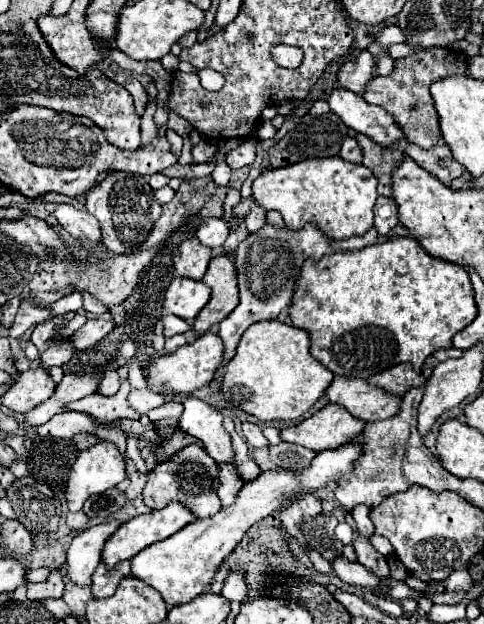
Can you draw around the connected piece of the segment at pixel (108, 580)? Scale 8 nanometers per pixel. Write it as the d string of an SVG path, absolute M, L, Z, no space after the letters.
M125 560L125 562L119 562L119 564L115 564L113 568L107 568L103 562L97 566L97 570L95 570L95 574L93 574L93 596L97 596L97 598L107 598L107 596L111 596L115 590L117 590L117 586L119 586L119 582L125 578L129 574L129 562Z

